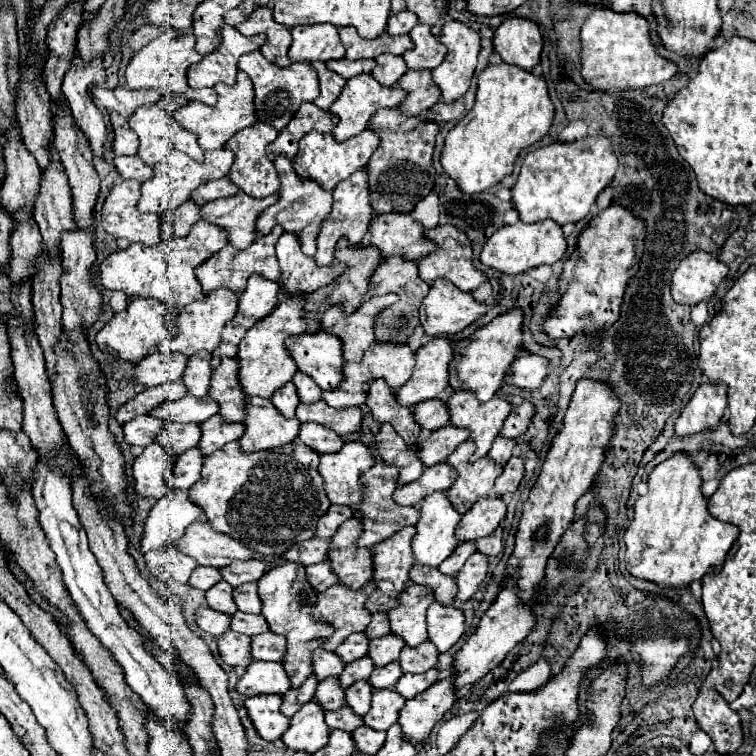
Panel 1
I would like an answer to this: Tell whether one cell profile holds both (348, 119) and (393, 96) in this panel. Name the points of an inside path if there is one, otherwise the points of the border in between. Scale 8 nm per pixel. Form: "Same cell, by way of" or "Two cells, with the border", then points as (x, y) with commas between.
Same cell, by way of (366, 99), (388, 102)

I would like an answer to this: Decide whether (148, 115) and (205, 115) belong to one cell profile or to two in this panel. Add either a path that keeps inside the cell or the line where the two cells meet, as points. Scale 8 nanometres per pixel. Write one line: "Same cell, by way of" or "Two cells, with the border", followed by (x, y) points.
Two cells, with the border (190, 101), (187, 105), (182, 105), (182, 108), (172, 111), (172, 115), (185, 130), (197, 135), (199, 146), (204, 151)

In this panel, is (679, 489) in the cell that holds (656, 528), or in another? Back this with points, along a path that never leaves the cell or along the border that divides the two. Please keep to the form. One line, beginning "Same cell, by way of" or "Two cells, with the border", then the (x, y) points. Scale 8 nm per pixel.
Same cell, by way of (659, 505)

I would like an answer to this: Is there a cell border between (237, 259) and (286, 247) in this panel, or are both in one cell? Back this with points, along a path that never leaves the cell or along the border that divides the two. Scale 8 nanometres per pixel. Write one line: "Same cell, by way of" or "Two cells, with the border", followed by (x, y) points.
Two cells, with the border (279, 281), (281, 279), (282, 272), (277, 260), (276, 245), (279, 241), (279, 238), (284, 234), (284, 232)

